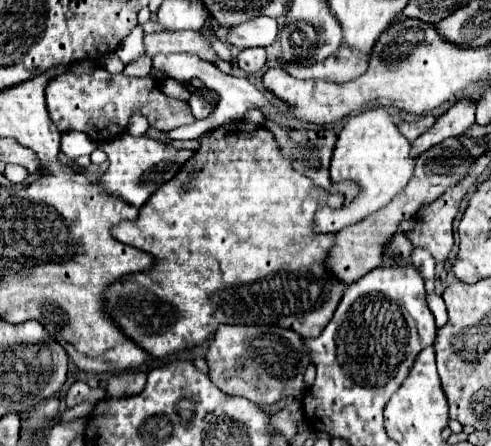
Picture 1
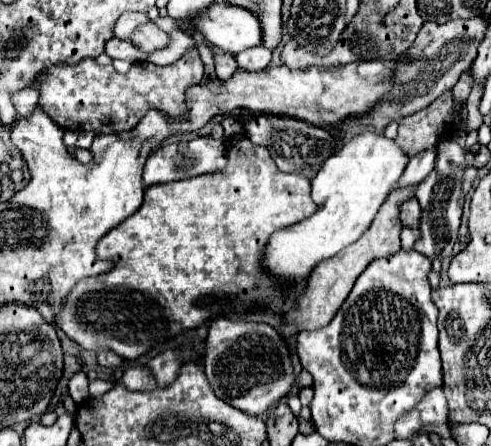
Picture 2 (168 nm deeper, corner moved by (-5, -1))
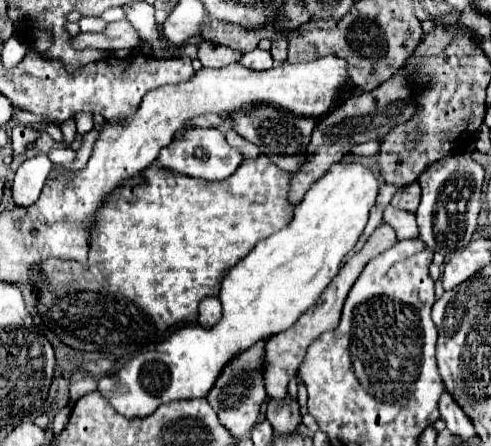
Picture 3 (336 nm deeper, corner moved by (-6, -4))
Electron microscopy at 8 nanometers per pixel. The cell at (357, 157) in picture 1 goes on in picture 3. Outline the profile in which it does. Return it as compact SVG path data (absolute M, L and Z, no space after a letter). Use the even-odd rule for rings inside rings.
M360 160L332 164L294 208L296 214L292 222L258 242L258 246L254 246L254 250L224 278L220 290L224 314L218 326L210 330L202 326L184 326L176 330L158 344L154 352L140 354L126 362L118 370L118 384L112 376L102 376L98 380L98 390L102 390L102 394L106 392L110 404L128 418L152 414L160 404L172 400L206 396L230 354L246 350L258 342L258 338L288 330L300 314L320 298L334 278L334 272L338 272L344 256L362 236L378 190L378 174Z

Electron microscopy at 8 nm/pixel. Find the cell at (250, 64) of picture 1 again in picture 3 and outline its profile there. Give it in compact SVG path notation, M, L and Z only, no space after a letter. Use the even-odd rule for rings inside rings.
M254 48L250 52L246 52L240 60L242 66L250 68L250 70L270 70L274 66L274 60L270 56L268 50L262 50L262 48Z

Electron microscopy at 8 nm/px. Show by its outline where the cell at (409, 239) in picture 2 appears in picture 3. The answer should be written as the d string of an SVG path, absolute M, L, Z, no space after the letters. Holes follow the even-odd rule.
M388 206L384 210L384 220L396 230L398 240L413 239L419 235L419 228L414 214L406 214L402 210L394 210L392 206Z

